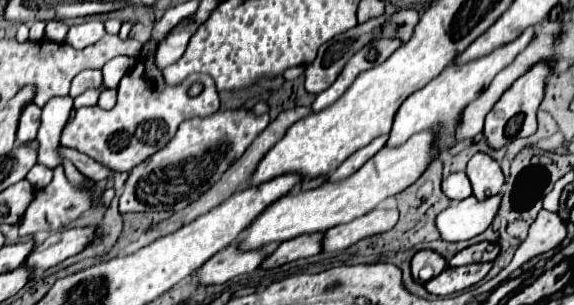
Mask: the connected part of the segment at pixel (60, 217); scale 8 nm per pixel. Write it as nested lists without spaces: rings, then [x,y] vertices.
[[[36,163],[26,175],[26,179],[35,189],[40,190],[36,190],[36,198],[30,202],[28,210],[26,210],[24,216],[22,216],[20,236],[30,236],[30,234],[36,234],[36,232],[42,232],[42,230],[46,230],[46,232],[56,232],[56,230],[68,226],[72,220],[76,220],[82,212],[86,212],[86,210],[92,206],[92,196],[90,196],[88,192],[76,190],[76,188],[66,180],[62,166],[56,166],[56,168],[54,168],[53,178],[52,170]]]

